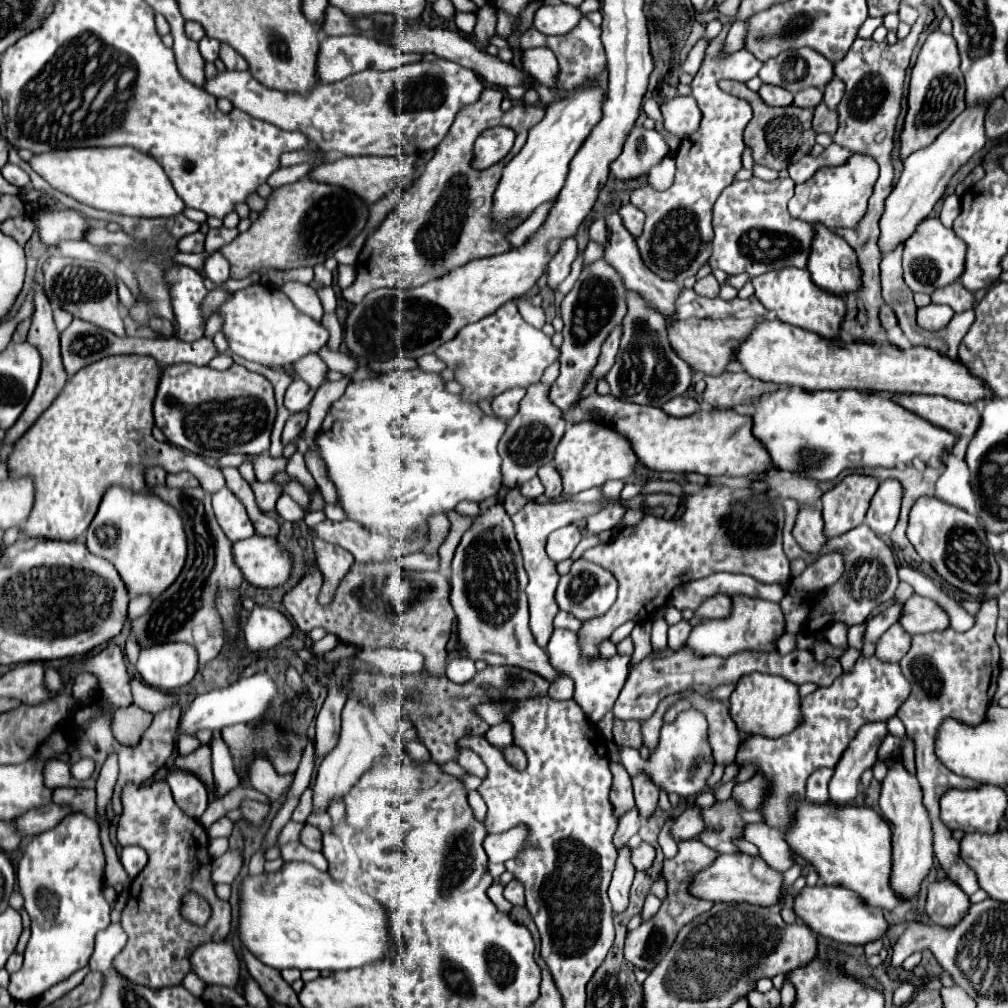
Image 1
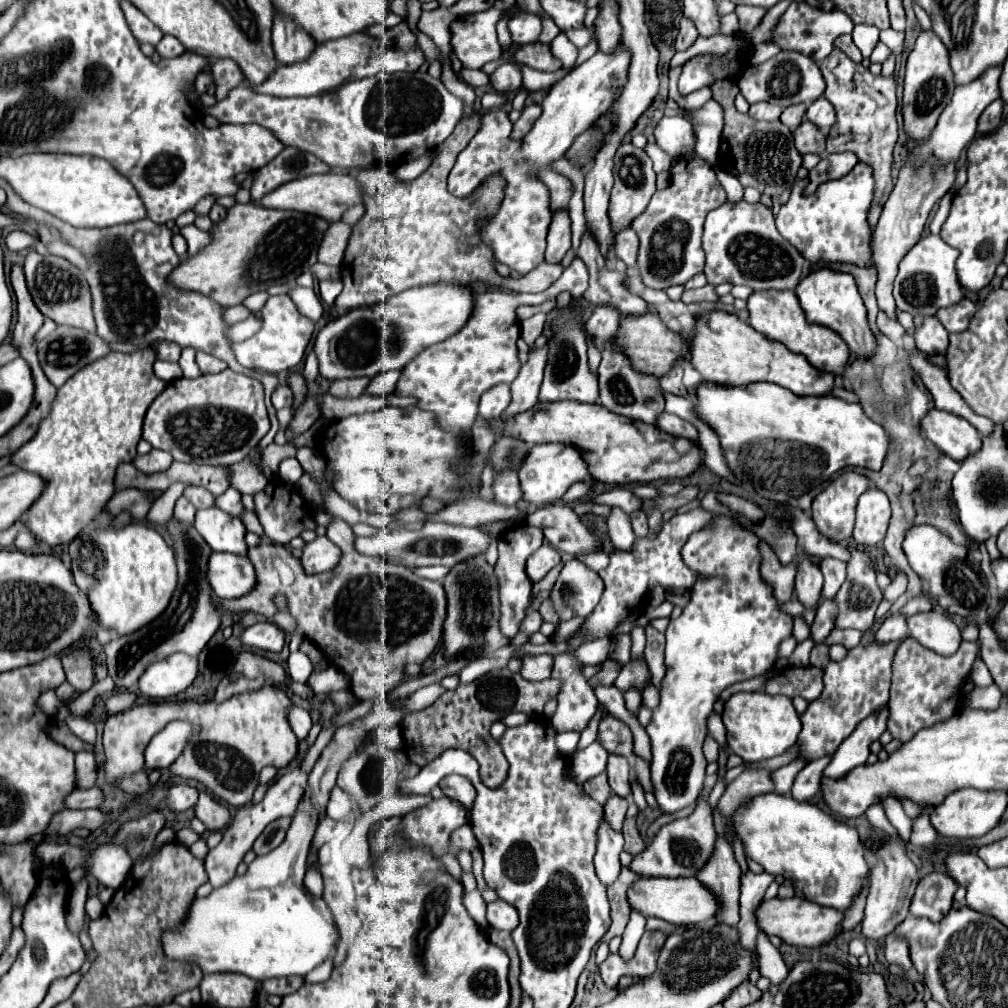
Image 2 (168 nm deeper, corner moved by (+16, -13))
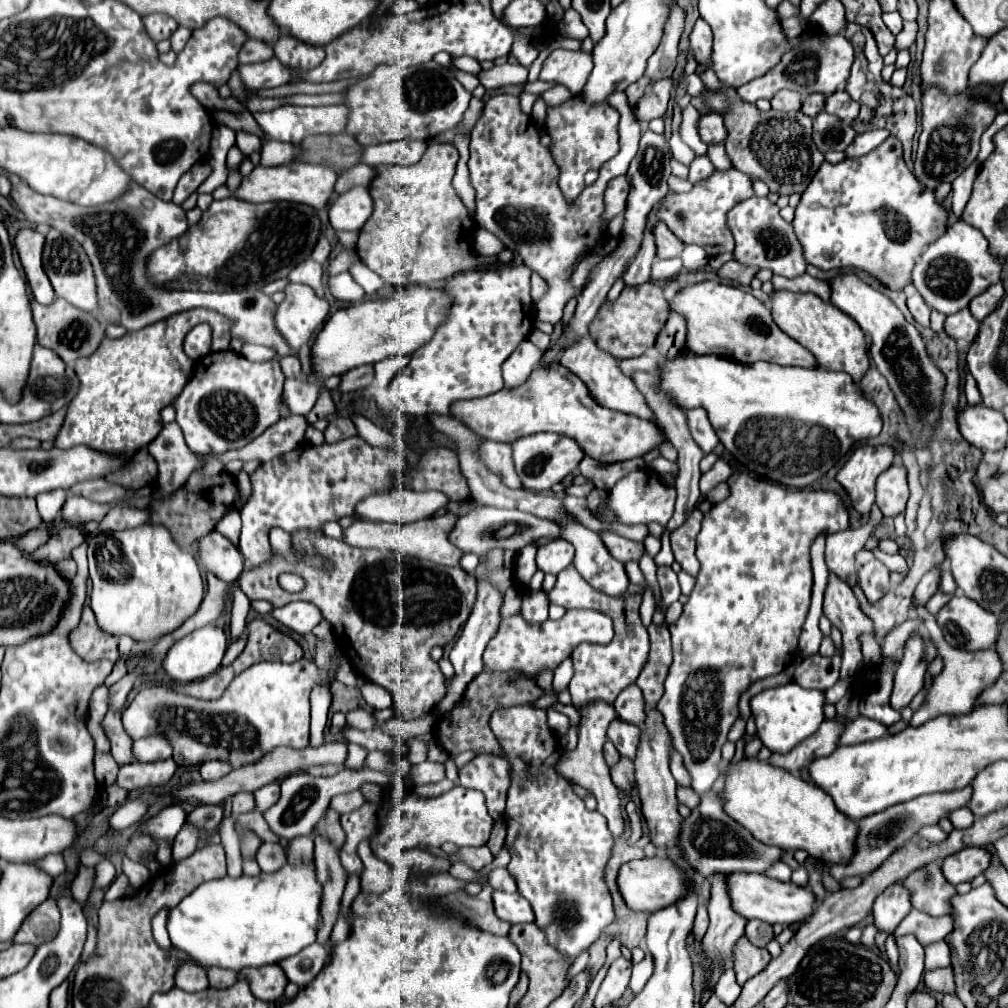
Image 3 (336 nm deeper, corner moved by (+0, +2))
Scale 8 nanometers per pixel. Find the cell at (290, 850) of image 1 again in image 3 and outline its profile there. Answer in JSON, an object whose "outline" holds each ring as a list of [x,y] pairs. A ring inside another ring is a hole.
{"outline":[[[362,767],[358,771],[340,771],[334,777],[314,777],[308,773],[292,773],[286,779],[282,779],[282,797],[268,813],[264,813],[266,823],[280,839],[296,839],[302,835],[312,835],[312,829],[320,821],[324,809],[328,809],[330,799],[338,793],[350,793],[354,789],[360,789],[364,783],[376,783],[376,785],[388,785],[388,777],[380,777],[380,773],[372,773],[368,767]]]}

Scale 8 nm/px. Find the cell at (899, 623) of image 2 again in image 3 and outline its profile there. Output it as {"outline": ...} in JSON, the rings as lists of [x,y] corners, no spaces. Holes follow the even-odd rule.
{"outline":[[[932,569],[930,573],[926,573],[926,575],[922,577],[922,581],[918,583],[916,591],[914,591],[914,597],[912,597],[912,605],[910,605],[910,609],[924,607],[926,601],[938,591],[938,581],[940,581],[940,571],[938,571],[938,569]]]}

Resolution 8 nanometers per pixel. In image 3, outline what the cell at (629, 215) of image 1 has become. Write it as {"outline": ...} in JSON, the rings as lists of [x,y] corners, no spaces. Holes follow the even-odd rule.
{"outline":[[[662,221],[654,223],[652,235],[656,241],[656,259],[672,259],[682,253],[684,247],[676,241],[676,237],[672,237],[672,233],[668,233],[668,227]]]}

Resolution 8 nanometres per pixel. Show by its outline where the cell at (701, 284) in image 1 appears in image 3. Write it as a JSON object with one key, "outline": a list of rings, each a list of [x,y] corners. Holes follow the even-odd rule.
{"outline":[[[728,261],[728,263],[724,263],[720,269],[716,269],[718,277],[730,279],[730,281],[734,281],[734,283],[738,283],[738,285],[744,285],[744,287],[750,285],[750,281],[752,281],[752,277],[754,277],[756,271],[758,271],[758,267],[740,265],[738,261]]]}

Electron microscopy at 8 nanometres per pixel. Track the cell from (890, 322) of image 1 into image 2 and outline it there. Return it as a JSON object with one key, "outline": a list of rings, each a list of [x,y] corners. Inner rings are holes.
{"outline":[[[884,312],[878,314],[878,328],[880,328],[886,336],[890,336],[894,342],[900,342],[902,336],[906,334],[906,330],[900,326],[900,322],[884,316]]]}

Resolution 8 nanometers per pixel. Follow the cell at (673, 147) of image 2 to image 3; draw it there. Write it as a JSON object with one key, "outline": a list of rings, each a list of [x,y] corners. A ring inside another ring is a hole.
{"outline":[[[716,113],[700,115],[696,127],[698,127],[700,139],[702,139],[704,143],[718,143],[718,141],[724,141],[724,137],[726,137],[724,123],[722,123],[720,115],[716,115]]]}

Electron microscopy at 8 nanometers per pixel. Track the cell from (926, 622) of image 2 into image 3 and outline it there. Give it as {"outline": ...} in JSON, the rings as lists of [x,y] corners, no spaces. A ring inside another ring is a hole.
{"outline":[[[962,595],[952,597],[950,603],[938,611],[936,621],[944,631],[948,645],[964,651],[990,649],[996,645],[1000,633],[996,617]]]}

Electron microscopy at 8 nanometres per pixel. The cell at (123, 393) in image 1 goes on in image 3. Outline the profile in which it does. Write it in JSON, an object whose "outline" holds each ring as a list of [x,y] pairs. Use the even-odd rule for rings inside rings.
{"outline":[[[190,309],[188,313],[168,317],[168,321],[148,325],[142,331],[126,333],[120,339],[104,339],[104,345],[100,345],[92,357],[76,361],[74,371],[80,379],[80,389],[68,405],[64,425],[54,439],[54,447],[68,449],[74,445],[88,445],[90,449],[128,459],[138,449],[152,443],[162,429],[160,411],[178,397],[192,373],[192,361],[184,353],[182,341],[198,323],[210,323],[213,352],[228,349],[228,321],[210,309]]]}

